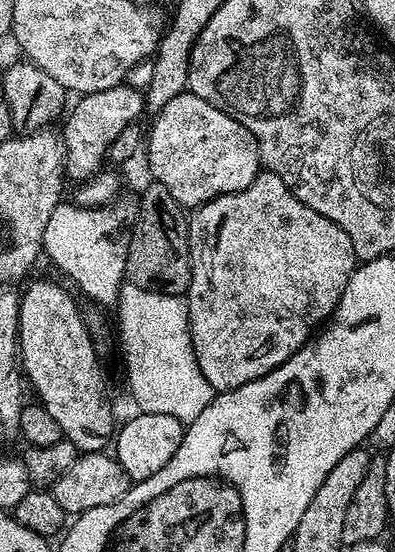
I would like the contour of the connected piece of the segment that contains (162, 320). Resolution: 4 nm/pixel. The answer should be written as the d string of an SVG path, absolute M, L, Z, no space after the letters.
M129 283L123 284L119 291L119 299L116 304L116 312L118 311L118 337L122 340L122 361L126 364L126 381L130 384L130 397L135 401L137 412L151 413L152 415L172 415L176 419L180 419L184 423L189 423L196 419L196 415L200 415L200 411L204 411L204 407L208 407L208 403L216 396L216 391L208 383L208 379L204 379L204 371L200 371L200 363L194 354L194 344L192 343L192 335L190 334L190 312L186 306L185 296L176 293L157 293L156 291L148 291L139 285Z

